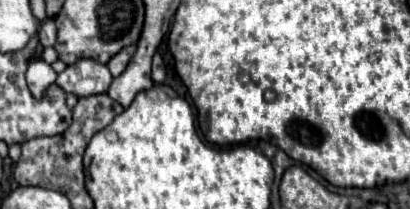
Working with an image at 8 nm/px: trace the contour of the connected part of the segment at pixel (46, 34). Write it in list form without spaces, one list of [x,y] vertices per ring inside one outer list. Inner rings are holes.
[[[46,19],[38,31],[40,35],[40,43],[42,47],[48,47],[48,45],[54,45],[56,43],[56,25],[52,19]]]

